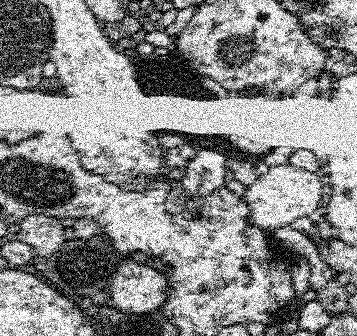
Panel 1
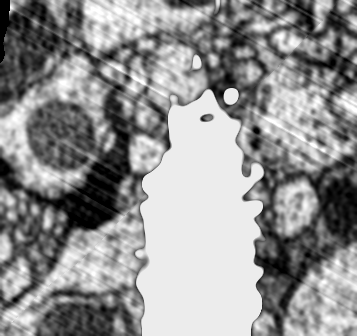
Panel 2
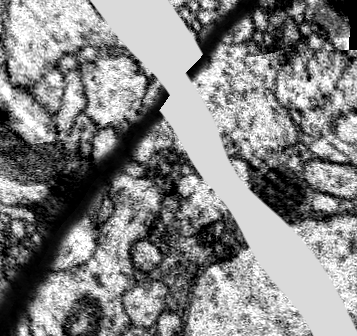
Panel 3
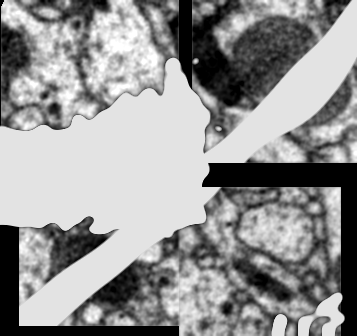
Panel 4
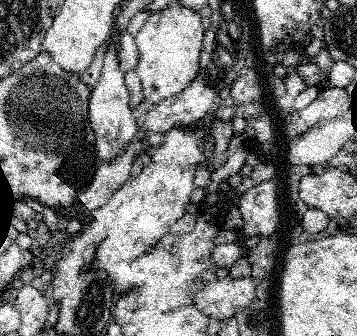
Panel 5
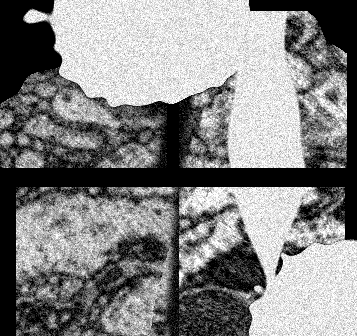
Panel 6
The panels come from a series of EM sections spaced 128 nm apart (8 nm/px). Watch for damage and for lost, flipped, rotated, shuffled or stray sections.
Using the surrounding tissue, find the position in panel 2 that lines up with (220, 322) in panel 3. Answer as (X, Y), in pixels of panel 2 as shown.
(319, 320)

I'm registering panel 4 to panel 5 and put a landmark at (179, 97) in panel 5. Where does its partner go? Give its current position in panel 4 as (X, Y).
(236, 233)

